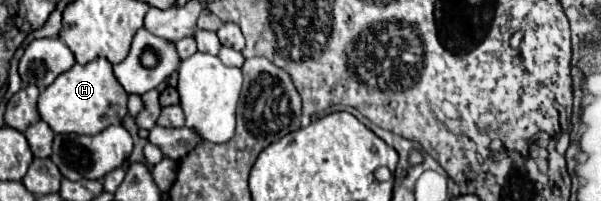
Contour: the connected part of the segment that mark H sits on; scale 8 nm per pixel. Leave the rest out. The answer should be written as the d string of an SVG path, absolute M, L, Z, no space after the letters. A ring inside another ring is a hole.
M95 58L87 64L75 64L59 74L39 96L39 114L57 134L99 134L111 124L121 124L127 114L127 94L121 90L107 58Z

